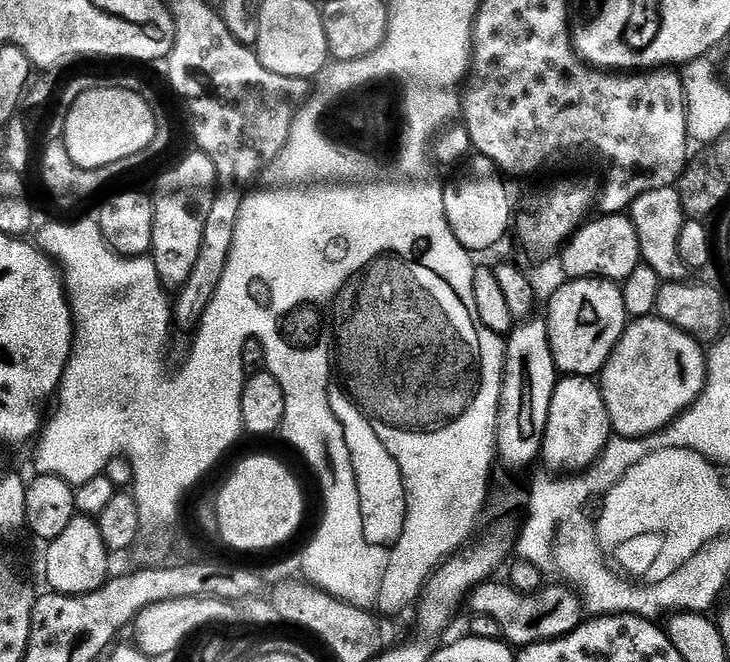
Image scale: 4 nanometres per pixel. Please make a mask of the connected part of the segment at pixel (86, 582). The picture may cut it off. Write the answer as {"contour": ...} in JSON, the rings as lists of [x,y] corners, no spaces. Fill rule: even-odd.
{"contour":[[[77,514],[47,545],[48,557],[44,560],[44,572],[48,575],[48,584],[53,593],[61,596],[85,596],[94,590],[107,584],[110,579],[108,572],[108,559],[110,553],[106,542],[102,542],[99,523],[91,516],[82,516]]]}

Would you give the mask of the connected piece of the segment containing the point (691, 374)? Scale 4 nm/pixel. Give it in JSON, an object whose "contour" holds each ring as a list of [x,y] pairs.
{"contour":[[[659,315],[632,320],[624,329],[622,338],[614,346],[610,358],[599,373],[600,393],[606,402],[612,431],[620,438],[652,436],[668,427],[681,412],[687,412],[704,391],[706,379],[706,352],[699,340],[687,336],[681,328],[660,319]]]}

